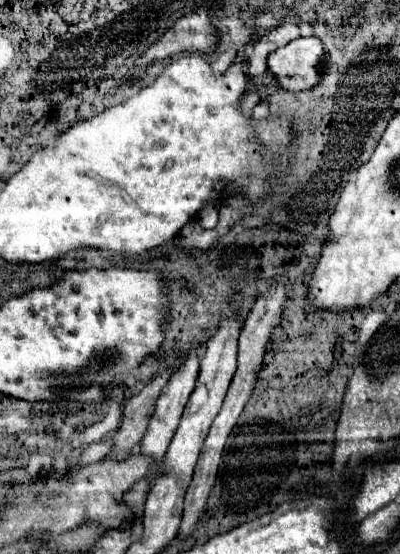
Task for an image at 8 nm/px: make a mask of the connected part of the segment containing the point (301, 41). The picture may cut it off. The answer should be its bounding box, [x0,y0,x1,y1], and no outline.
[268,37,326,91]

